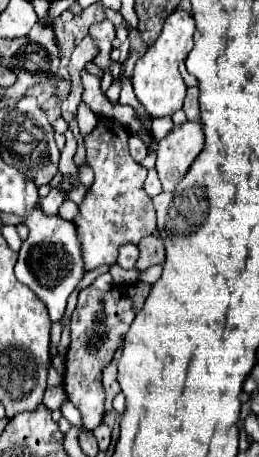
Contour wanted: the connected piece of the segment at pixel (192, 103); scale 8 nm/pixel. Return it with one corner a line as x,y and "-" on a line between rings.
194,87
188,89
186,101
184,101
184,113
190,121
196,121
200,117
200,109
198,109
198,91

